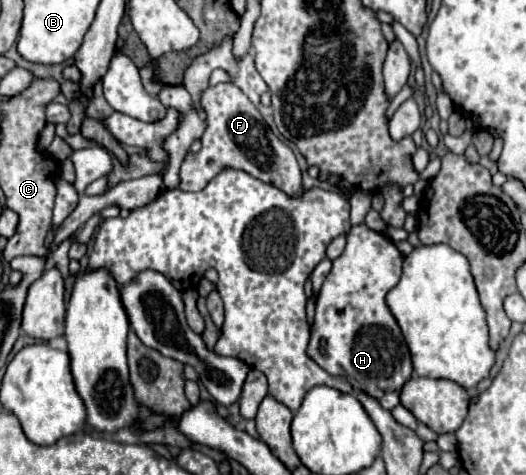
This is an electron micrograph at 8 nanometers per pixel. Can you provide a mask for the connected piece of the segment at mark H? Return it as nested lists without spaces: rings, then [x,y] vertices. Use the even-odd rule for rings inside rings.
[[[365,222],[351,228],[347,236],[347,246],[339,258],[333,260],[333,268],[327,274],[321,292],[315,302],[315,318],[311,326],[311,340],[307,346],[307,354],[331,376],[345,376],[355,392],[365,392],[371,398],[381,398],[389,390],[401,390],[403,384],[411,378],[413,366],[409,348],[403,340],[397,320],[385,304],[387,292],[399,282],[403,266],[403,254],[397,250],[395,242],[385,234],[371,230]],[[325,340],[327,354],[319,352],[319,342]]]

